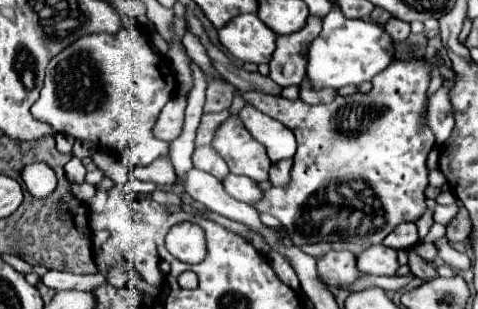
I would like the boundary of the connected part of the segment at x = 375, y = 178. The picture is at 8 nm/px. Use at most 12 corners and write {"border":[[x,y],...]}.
{"border":[[430,63],[308,105],[242,93],[296,135],[252,205],[292,243],[382,243],[426,211]]}

